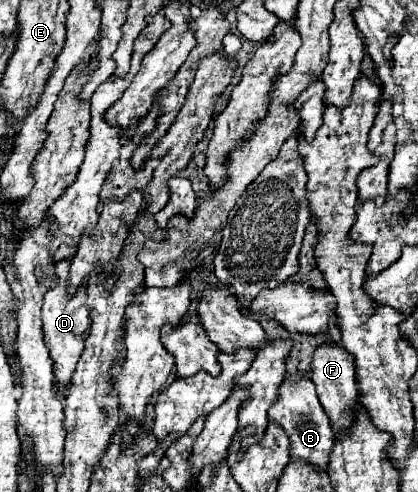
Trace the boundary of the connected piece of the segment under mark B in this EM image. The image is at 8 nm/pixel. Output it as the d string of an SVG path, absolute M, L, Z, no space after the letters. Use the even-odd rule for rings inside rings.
M294 373L282 381L282 385L278 389L278 399L268 409L268 417L284 427L284 431L290 439L290 457L292 459L306 459L320 469L328 467L328 457L334 447L334 431L330 427L330 419L326 415L324 407L318 401L316 387L308 375Z

